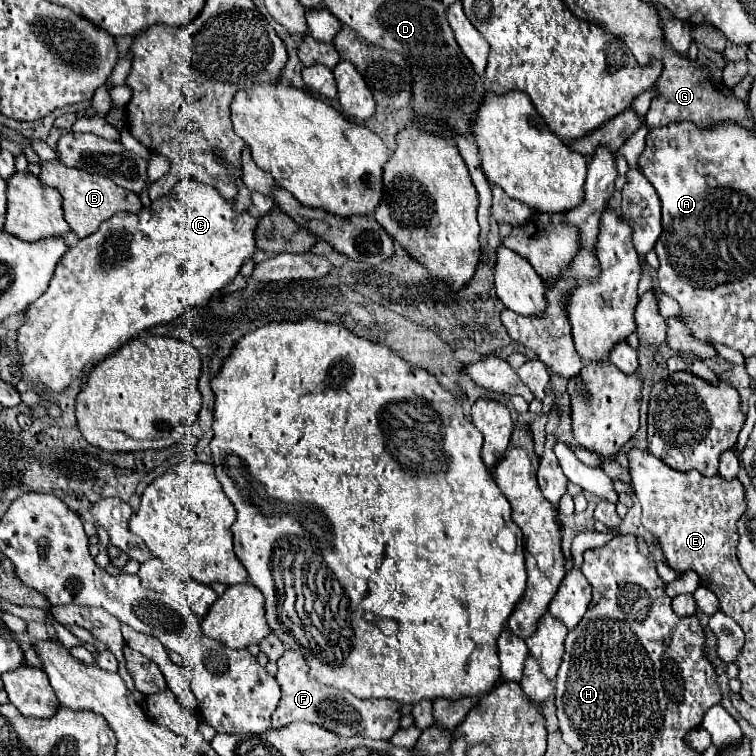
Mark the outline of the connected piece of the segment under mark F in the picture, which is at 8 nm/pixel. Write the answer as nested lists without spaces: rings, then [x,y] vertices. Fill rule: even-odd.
[[[286,651],[278,659],[276,681],[282,689],[282,699],[272,713],[272,727],[280,729],[292,721],[308,721],[334,731],[338,737],[368,735],[368,739],[390,739],[398,731],[400,705],[392,699],[356,699],[348,691],[326,687],[308,675],[304,657],[298,651]]]

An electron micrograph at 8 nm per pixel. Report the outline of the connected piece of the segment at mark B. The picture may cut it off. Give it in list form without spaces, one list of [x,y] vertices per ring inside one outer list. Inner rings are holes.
[[[44,161],[40,181],[46,187],[52,187],[62,195],[62,199],[64,199],[62,207],[64,207],[66,223],[70,225],[70,229],[80,239],[84,239],[84,237],[92,235],[94,231],[98,231],[100,223],[110,219],[118,211],[126,211],[126,213],[142,211],[142,203],[140,203],[136,193],[114,185],[110,179],[106,179],[102,175],[90,175],[86,171],[80,171],[80,169],[70,169],[66,165],[62,165],[60,161]]]

